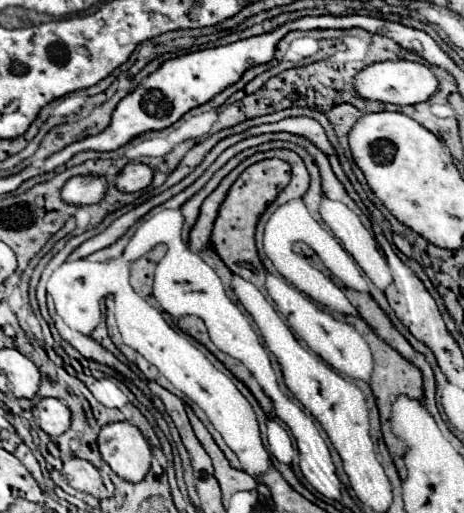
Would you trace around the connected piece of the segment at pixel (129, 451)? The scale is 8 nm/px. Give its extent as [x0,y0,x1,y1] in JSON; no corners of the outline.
[97,421,151,479]

